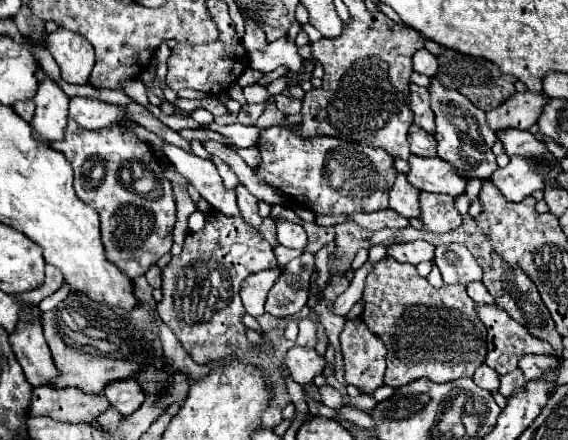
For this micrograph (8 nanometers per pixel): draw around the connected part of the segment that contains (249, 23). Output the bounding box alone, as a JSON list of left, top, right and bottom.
[243,17,267,53]

